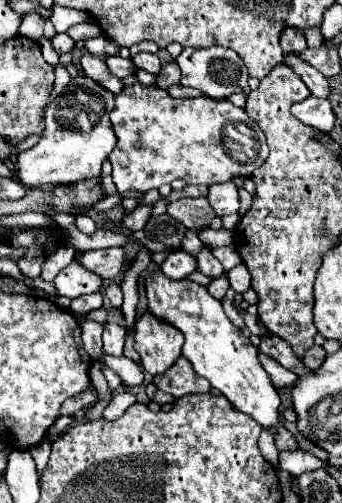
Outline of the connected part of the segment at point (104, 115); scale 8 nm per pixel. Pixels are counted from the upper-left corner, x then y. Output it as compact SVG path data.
M78 75L70 79L66 89L54 97L46 111L46 129L38 145L22 151L16 159L16 175L24 185L36 187L44 183L76 183L102 175L102 165L114 151L118 137L110 127L110 111L114 109L114 93L96 83L92 77Z

